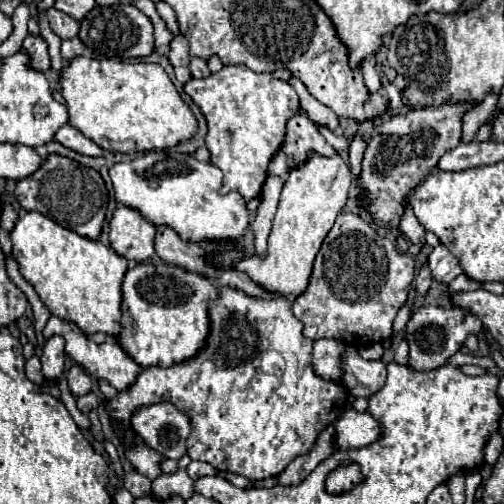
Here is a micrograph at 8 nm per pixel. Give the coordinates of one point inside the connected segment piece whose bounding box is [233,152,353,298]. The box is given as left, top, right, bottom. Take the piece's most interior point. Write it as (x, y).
(315, 192)

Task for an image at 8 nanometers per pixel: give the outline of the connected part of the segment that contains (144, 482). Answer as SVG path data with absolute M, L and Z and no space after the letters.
M129 470L125 472L125 488L135 496L143 496L143 494L151 494L151 478L149 476L143 476L139 474L137 470Z

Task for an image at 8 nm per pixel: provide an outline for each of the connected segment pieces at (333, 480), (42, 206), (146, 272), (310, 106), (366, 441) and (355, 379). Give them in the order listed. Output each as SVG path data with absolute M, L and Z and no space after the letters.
M347 462L343 466L337 466L333 468L329 474L327 474L327 480L325 480L325 490L333 496L337 494L343 494L343 492L349 492L353 490L355 486L359 486L363 482L363 474L359 470L359 464L355 462Z
M49 154L49 158L45 158L31 176L15 184L15 198L27 212L37 210L59 226L77 232L79 236L97 240L101 234L107 212L105 182L97 170L87 168L75 160L59 154Z
M143 262L127 270L123 280L123 332L117 342L143 368L173 364L193 358L209 336L209 302L219 296L217 286L201 274L173 264Z
M291 76L291 78L289 78L289 84L295 88L295 92L297 92L297 96L299 96L299 104L307 110L307 116L309 116L311 122L323 124L323 126L327 126L327 128L331 128L331 130L337 128L337 114L335 114L331 108L323 106L315 96L311 96L309 90L305 88L305 84L303 84L299 78Z
M349 408L335 422L335 432L339 448L365 448L381 436L381 422L369 412L357 412L355 408Z
M349 348L343 372L343 382L355 398L373 396L383 388L387 378L387 368L381 360L363 360L355 348Z

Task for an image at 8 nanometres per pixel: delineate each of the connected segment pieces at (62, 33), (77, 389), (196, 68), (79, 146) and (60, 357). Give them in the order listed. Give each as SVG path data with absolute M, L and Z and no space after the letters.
M49 8L49 10L45 10L45 16L47 16L47 20L49 20L51 30L53 30L61 40L75 38L75 34L79 32L79 22L73 20L71 16L63 14L63 12L57 10L57 8Z
M73 364L67 372L67 380L69 380L69 388L73 392L73 396L83 396L87 392L91 392L91 376L79 366L79 364Z
M191 58L191 66L189 68L191 68L193 78L205 78L207 74L211 74L209 68L207 68L207 62L203 58Z
M65 124L63 128L57 130L55 134L55 140L61 142L63 146L79 152L79 154L85 154L85 156L103 156L103 150L89 138L85 138L77 128Z
M55 334L45 342L41 364L43 364L41 372L45 378L59 378L63 374L63 370L65 370L65 340L63 340L63 336Z

